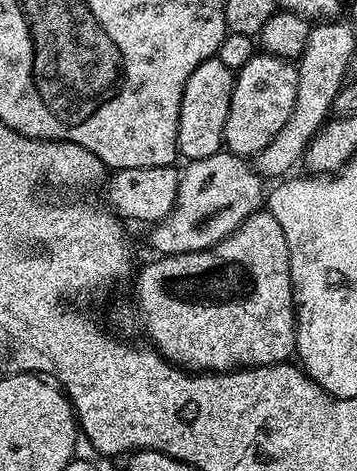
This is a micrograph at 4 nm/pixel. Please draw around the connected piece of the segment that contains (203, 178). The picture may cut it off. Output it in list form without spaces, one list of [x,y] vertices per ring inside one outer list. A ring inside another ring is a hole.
[[[221,151],[206,159],[187,162],[178,185],[178,199],[165,221],[159,222],[148,241],[160,255],[189,253],[214,247],[226,239],[251,213],[265,204],[262,178],[245,158]]]

